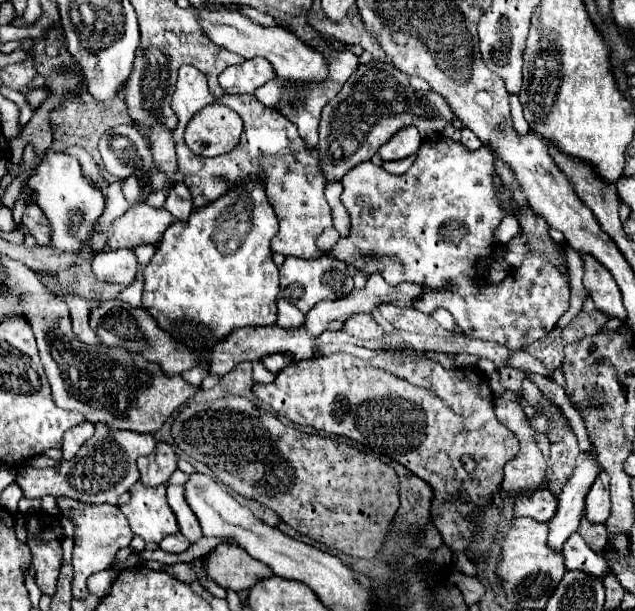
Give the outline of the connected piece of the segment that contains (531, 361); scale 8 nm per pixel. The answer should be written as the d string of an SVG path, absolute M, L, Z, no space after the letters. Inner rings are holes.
M513 352L513 354L509 356L507 364L513 366L513 368L519 368L519 370L523 370L523 372L541 374L541 376L545 376L545 378L553 378L553 374L555 374L555 370L547 370L545 364L543 364L541 360L537 360L537 358L533 358L529 352Z

